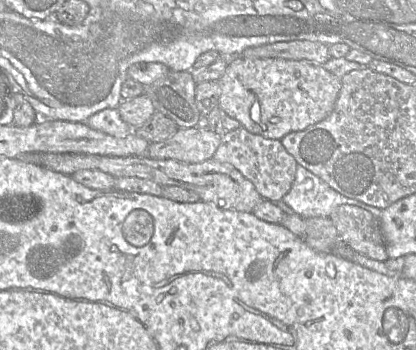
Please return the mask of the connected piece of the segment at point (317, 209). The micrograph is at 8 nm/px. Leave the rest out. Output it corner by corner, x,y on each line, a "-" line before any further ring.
298,164
295,180
283,202
299,216
306,218
330,217
337,207
348,204
361,207
380,221
381,209
347,197

